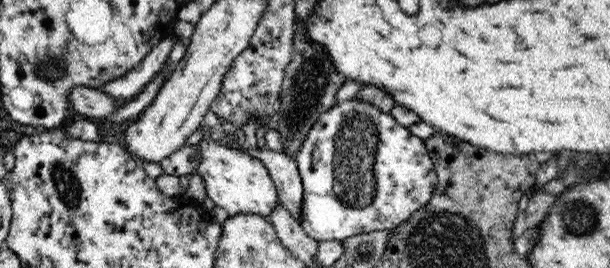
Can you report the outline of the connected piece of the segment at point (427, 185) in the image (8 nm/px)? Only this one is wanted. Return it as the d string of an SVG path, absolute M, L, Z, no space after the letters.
M350 97L348 100L342 100L340 103L332 106L327 112L320 114L314 126L310 128L309 133L303 138L299 151L296 153L295 160L297 161L302 183L304 184L299 223L306 231L306 234L318 242L324 240L344 240L357 234L391 230L399 224L405 223L416 210L420 210L422 206L428 204L428 201L439 189L440 184L439 176L435 171L432 159L426 150L426 145L423 143L423 140L416 135L412 135L408 127L398 125L398 122L392 118L390 112L382 112L379 106L375 106L372 101L366 101L366 99L360 99L360 97Z

